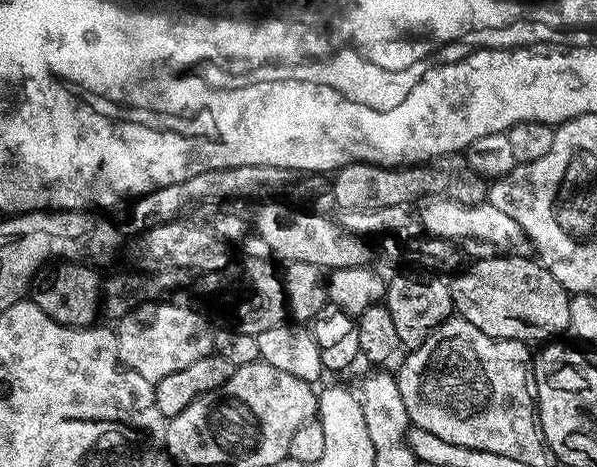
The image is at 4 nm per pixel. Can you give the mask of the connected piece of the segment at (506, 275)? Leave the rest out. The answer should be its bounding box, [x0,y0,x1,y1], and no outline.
[448,254,571,342]

